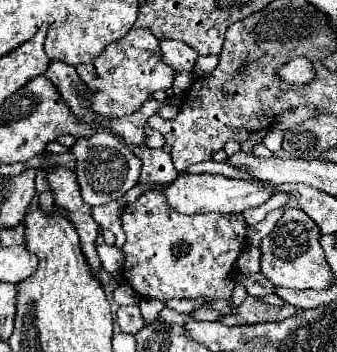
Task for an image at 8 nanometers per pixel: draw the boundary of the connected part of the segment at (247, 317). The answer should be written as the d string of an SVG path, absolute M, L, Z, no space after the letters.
M247 297L245 299L245 309L239 311L239 315L224 316L219 321L225 323L225 325L237 325L237 323L267 323L267 321L281 321L289 315L295 315L303 311L300 308L293 305L285 305L285 307L273 307L273 305L267 305L265 301L256 297Z

